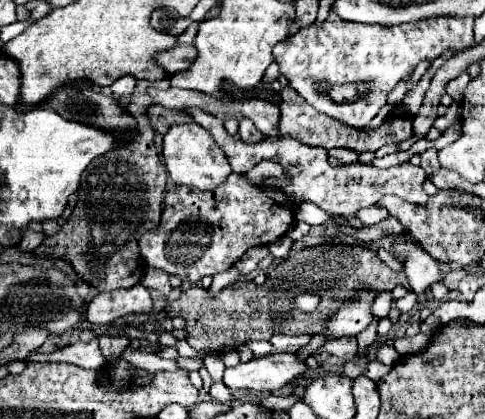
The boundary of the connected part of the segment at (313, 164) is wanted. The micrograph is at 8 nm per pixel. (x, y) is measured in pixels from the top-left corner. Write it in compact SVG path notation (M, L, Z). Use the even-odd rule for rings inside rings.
M183 109L183 111L187 115L191 115L201 127L205 127L213 135L217 145L229 157L229 163L231 163L235 173L245 175L261 159L279 161L293 179L293 183L285 191L297 203L309 201L309 203L319 205L325 213L341 215L341 217L353 217L359 209L375 205L383 195L397 195L397 197L403 197L405 201L415 203L415 205L427 203L427 193L421 187L423 181L427 179L427 173L421 167L415 167L411 163L401 163L401 165L395 165L395 167L389 167L389 169L377 169L373 165L359 163L359 161L349 163L349 165L341 165L341 167L331 167L327 163L325 153L311 153L309 155L309 145L299 143L295 139L275 139L275 141L267 139L267 141L261 141L261 143L243 143L241 139L235 139L225 131L223 119L219 119L219 117L215 119L215 115L205 113L201 109Z

